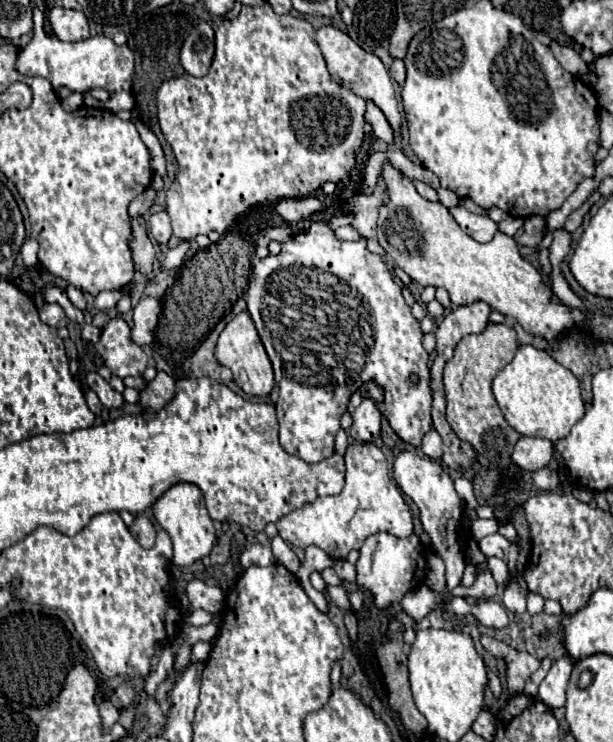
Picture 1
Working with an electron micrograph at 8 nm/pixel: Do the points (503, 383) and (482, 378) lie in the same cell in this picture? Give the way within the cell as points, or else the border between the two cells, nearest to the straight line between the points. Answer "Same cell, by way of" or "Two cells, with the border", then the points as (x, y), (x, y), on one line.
Two cells, with the border (519, 345), (512, 361), (494, 377), (492, 391), (502, 410), (504, 419), (521, 436)

